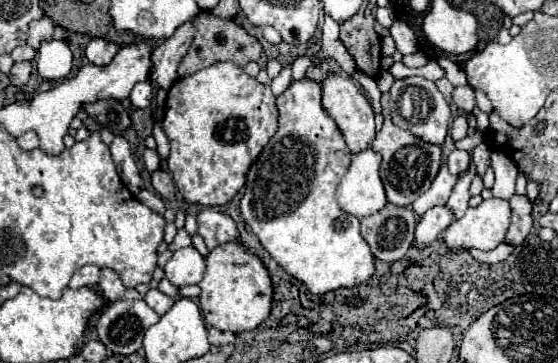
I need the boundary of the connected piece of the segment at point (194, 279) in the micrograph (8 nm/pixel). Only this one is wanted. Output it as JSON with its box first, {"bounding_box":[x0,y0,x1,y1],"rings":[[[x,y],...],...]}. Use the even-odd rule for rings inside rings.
{"bounding_box":[164,246,206,286],"rings":[[[194,246],[188,248],[180,248],[172,254],[172,258],[166,262],[164,272],[166,278],[174,284],[174,286],[188,286],[188,284],[198,284],[204,276],[206,264],[204,258],[198,254],[198,250]]]}

